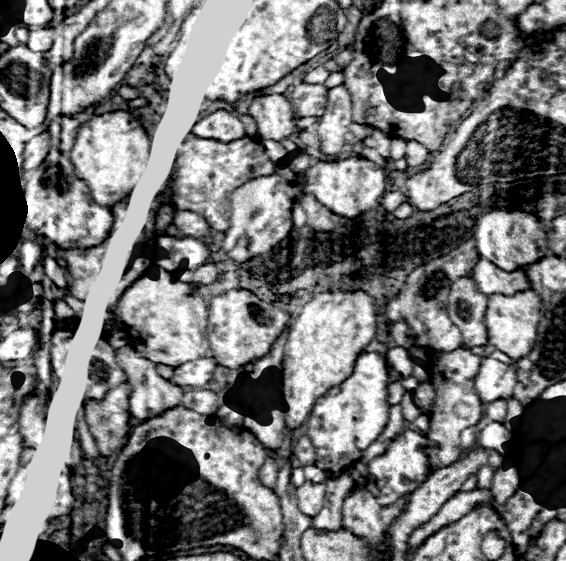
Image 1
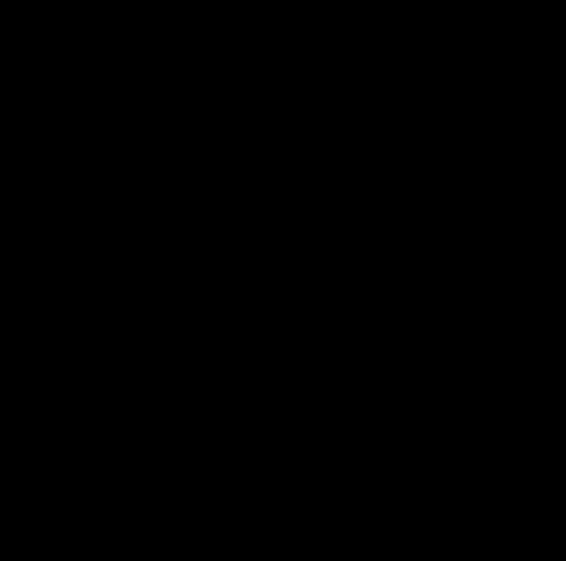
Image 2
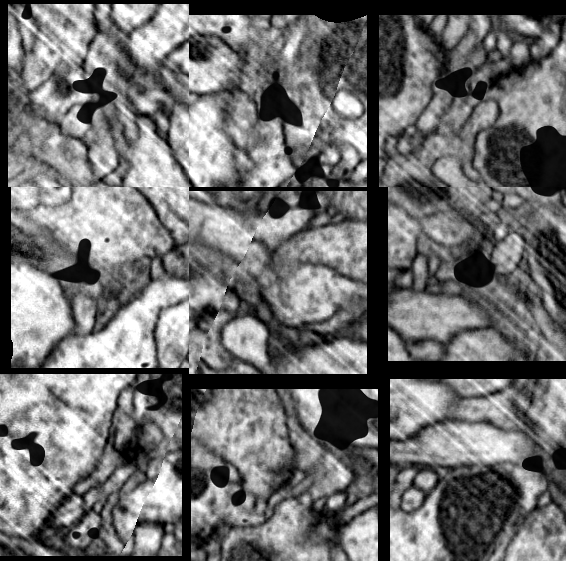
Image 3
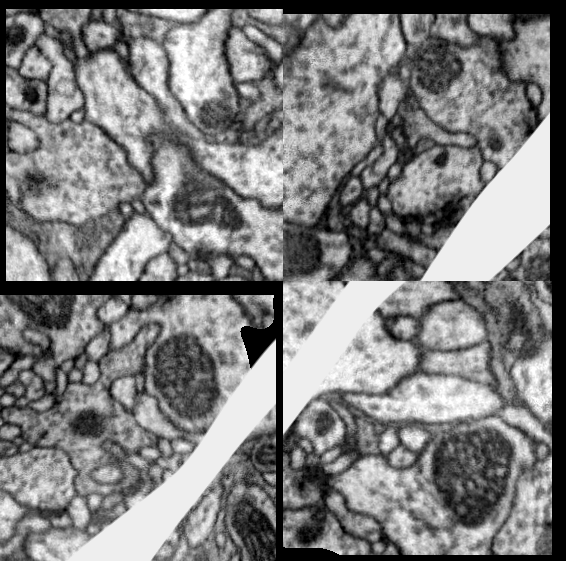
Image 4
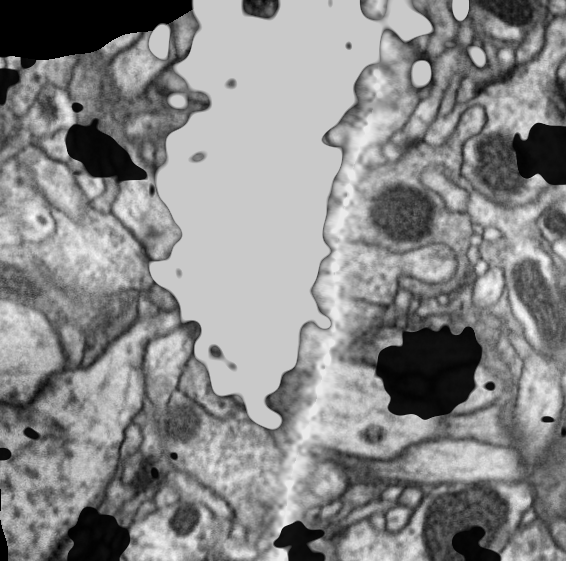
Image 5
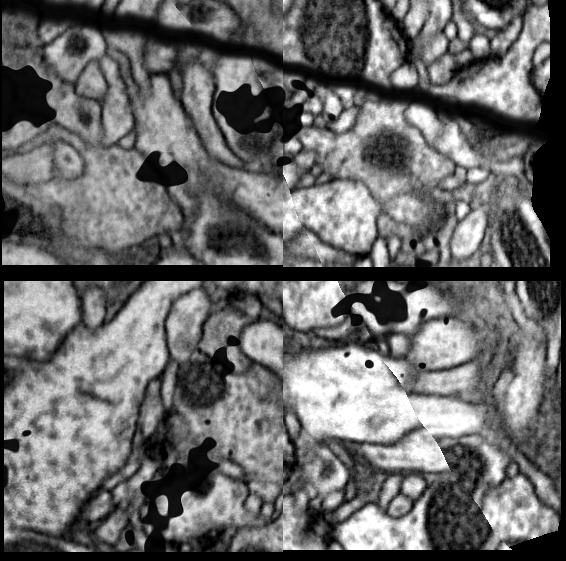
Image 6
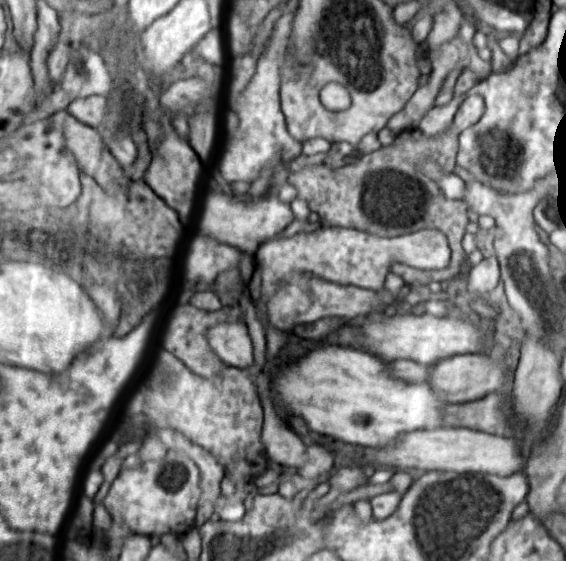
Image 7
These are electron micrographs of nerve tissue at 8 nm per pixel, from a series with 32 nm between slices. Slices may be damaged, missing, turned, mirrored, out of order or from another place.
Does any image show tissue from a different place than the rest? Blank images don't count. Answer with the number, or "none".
1

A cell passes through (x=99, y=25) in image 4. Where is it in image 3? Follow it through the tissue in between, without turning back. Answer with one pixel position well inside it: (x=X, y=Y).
(x=150, y=103)

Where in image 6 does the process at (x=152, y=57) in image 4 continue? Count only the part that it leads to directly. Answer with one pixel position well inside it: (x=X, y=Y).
(x=199, y=84)

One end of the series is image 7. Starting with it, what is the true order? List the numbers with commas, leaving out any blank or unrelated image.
7, 5, 3, 6, 4

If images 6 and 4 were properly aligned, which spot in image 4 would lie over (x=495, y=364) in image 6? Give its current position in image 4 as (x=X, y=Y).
(x=512, y=344)

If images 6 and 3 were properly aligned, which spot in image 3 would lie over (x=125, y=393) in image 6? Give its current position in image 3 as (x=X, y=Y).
(x=98, y=401)

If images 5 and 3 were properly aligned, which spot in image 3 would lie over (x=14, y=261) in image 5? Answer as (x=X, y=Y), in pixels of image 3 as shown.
(x=28, y=226)

